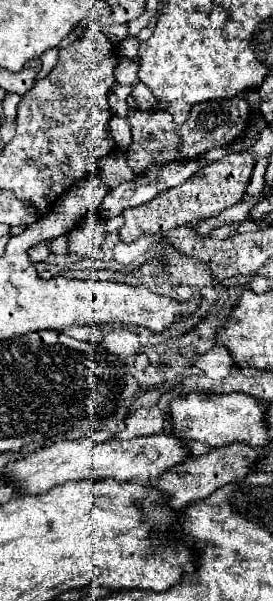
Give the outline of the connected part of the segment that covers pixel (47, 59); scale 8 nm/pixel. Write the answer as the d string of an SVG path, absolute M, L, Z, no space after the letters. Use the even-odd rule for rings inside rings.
M54 48L54 49L45 51L40 56L40 60L42 62L42 68L41 68L40 72L38 73L36 80L40 80L40 79L46 77L47 75L49 75L49 73L54 68L54 65L56 65L56 63L58 61L58 54L59 54L59 49Z

